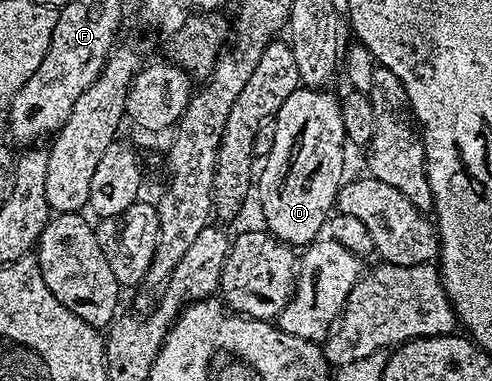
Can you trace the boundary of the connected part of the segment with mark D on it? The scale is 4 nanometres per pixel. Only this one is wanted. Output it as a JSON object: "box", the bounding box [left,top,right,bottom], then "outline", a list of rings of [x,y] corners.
{"box":[258,86,344,249],"outline":[[[301,86],[274,117],[274,149],[258,171],[263,226],[276,238],[300,249],[325,230],[336,206],[336,194],[344,175],[344,135],[341,100],[328,89]]]}

